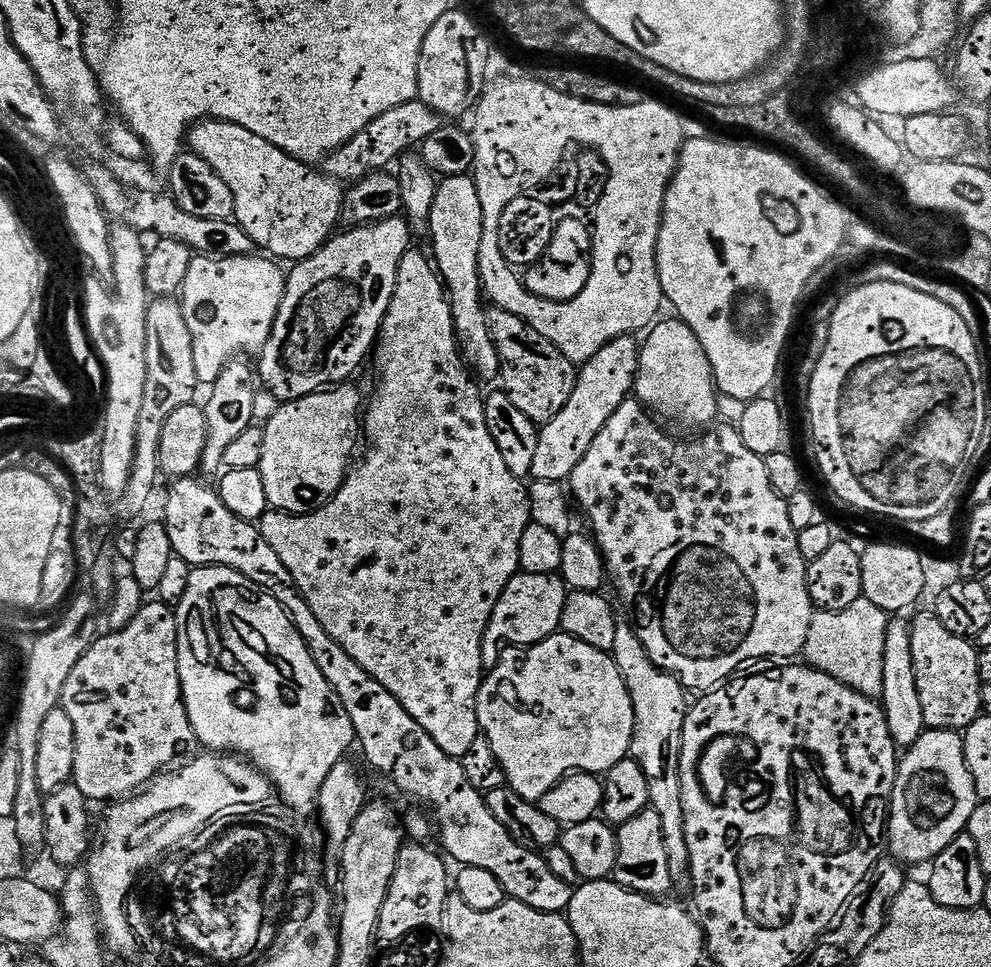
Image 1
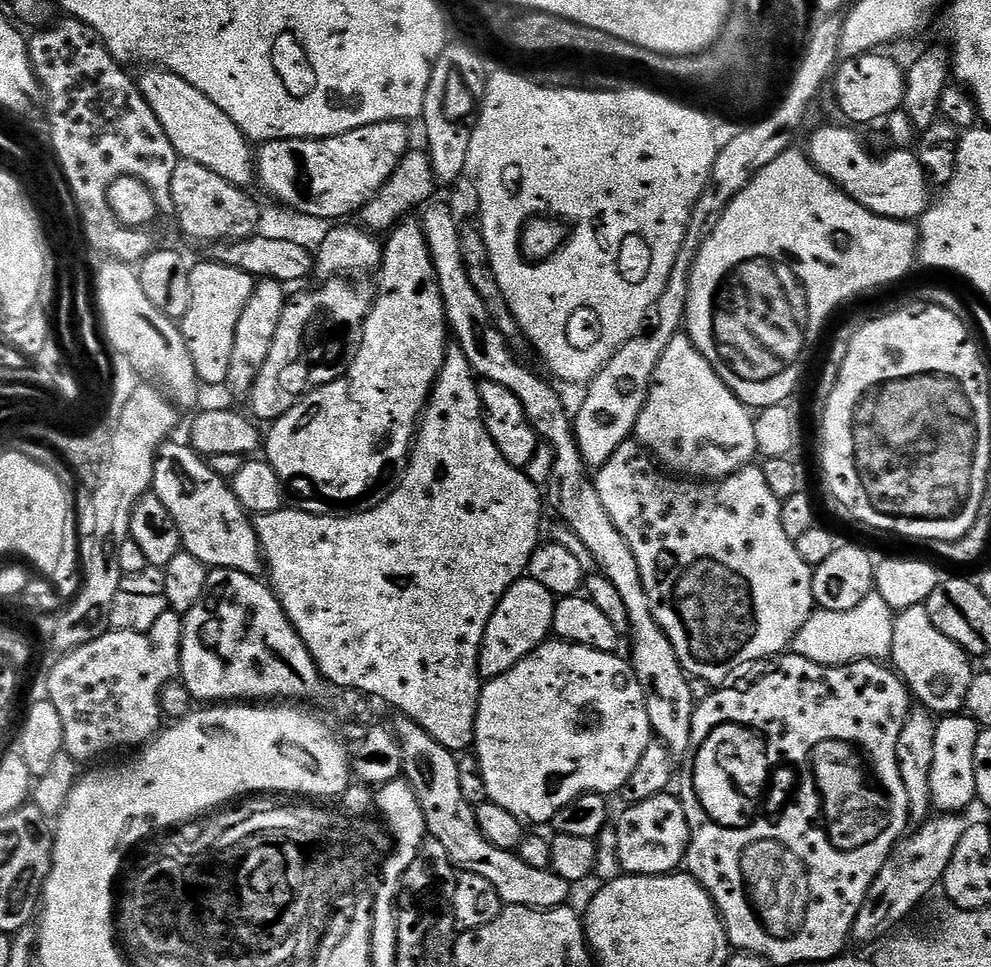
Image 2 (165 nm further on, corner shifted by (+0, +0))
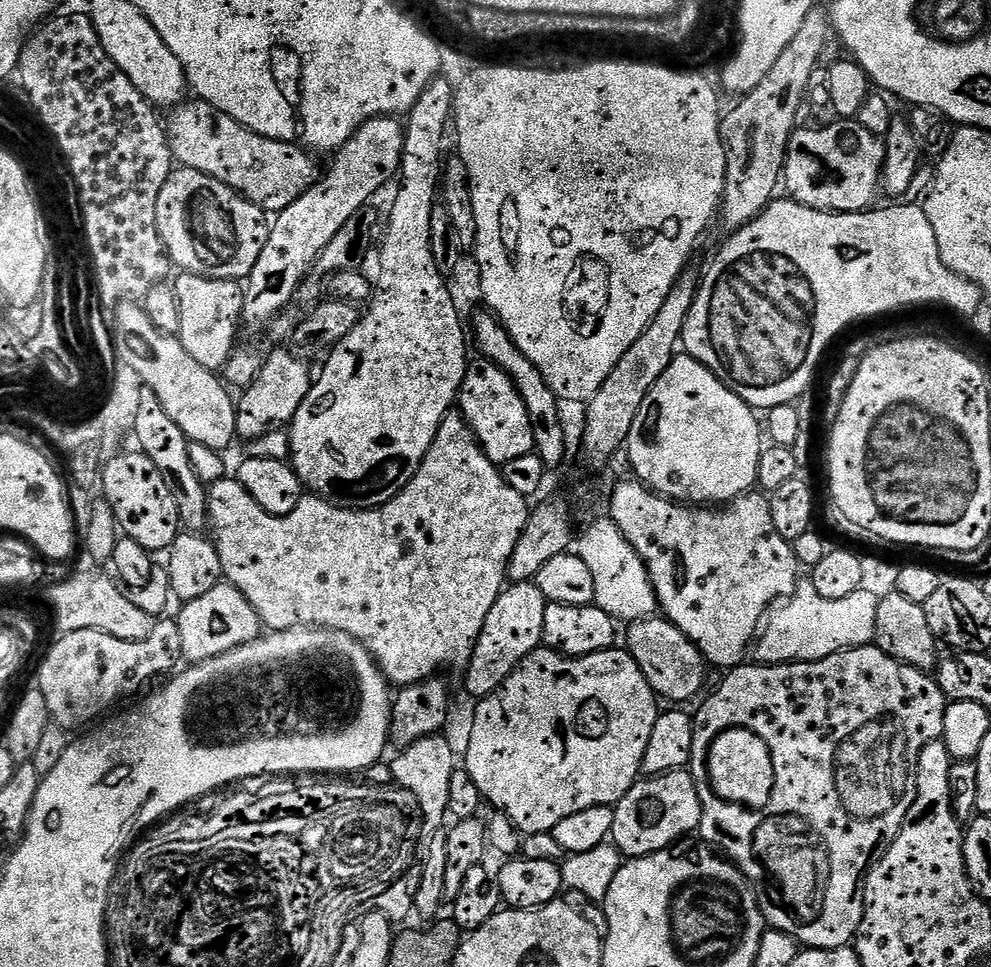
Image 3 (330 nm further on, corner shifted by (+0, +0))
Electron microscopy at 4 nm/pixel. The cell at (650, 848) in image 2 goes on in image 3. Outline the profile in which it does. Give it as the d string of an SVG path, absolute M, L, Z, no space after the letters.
M681 770L640 778L614 805L614 826L610 840L621 857L649 856L683 841L687 832L695 833L701 818L702 806L691 771Z

